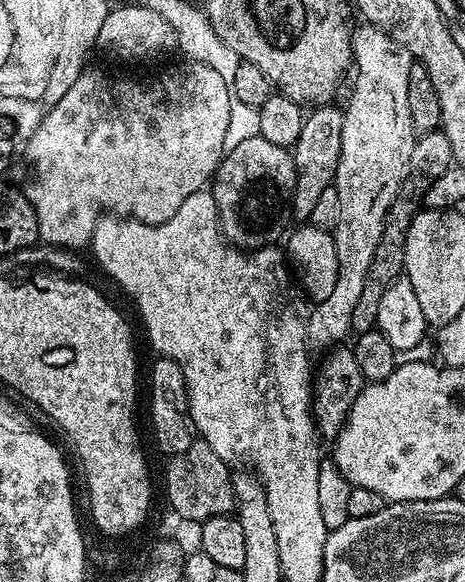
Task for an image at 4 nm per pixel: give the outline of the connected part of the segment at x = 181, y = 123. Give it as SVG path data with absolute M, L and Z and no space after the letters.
M182 60L179 66L171 70L162 70L151 78L113 78L102 70L90 70L82 74L58 99L54 107L47 109L42 115L40 128L25 139L26 158L30 161L30 187L25 187L24 193L36 212L38 236L43 243L50 246L67 246L70 250L78 250L81 246L89 247L94 237L94 226L103 212L114 216L132 218L135 222L144 222L155 226L176 216L176 208L188 200L198 190L203 189L213 179L214 171L218 169L224 157L224 136L227 135L229 124L229 104L232 91L228 78L216 72L211 66L201 62Z

